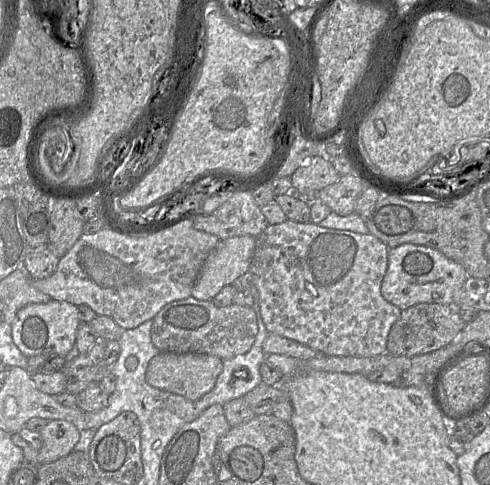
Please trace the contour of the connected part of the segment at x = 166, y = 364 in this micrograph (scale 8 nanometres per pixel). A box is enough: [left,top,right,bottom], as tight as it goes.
[145,352,223,401]

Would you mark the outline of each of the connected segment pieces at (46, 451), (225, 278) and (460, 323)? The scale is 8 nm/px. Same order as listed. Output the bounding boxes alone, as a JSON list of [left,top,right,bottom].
[[38,420,80,464],[192,235,256,300],[387,303,465,357]]

